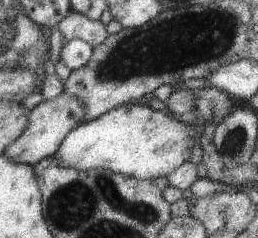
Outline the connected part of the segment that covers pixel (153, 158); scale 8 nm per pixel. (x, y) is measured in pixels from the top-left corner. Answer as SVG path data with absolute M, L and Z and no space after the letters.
M130 102L114 107L100 117L82 121L70 130L53 155L63 167L74 167L79 171L103 168L153 181L158 177L166 178L186 162L193 144L192 124L175 120L164 110L152 110L147 105Z

